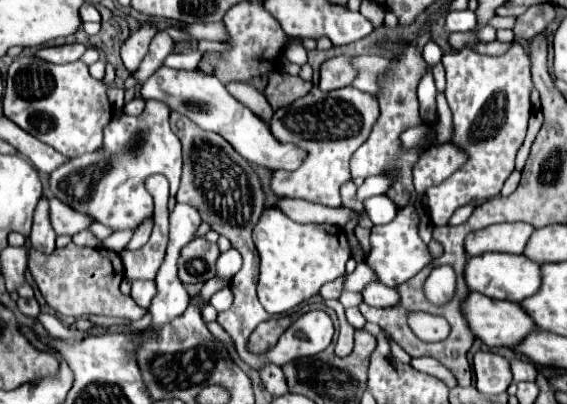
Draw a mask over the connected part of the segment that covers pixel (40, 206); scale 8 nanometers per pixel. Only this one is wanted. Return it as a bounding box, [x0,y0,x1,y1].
[29,197,55,253]

